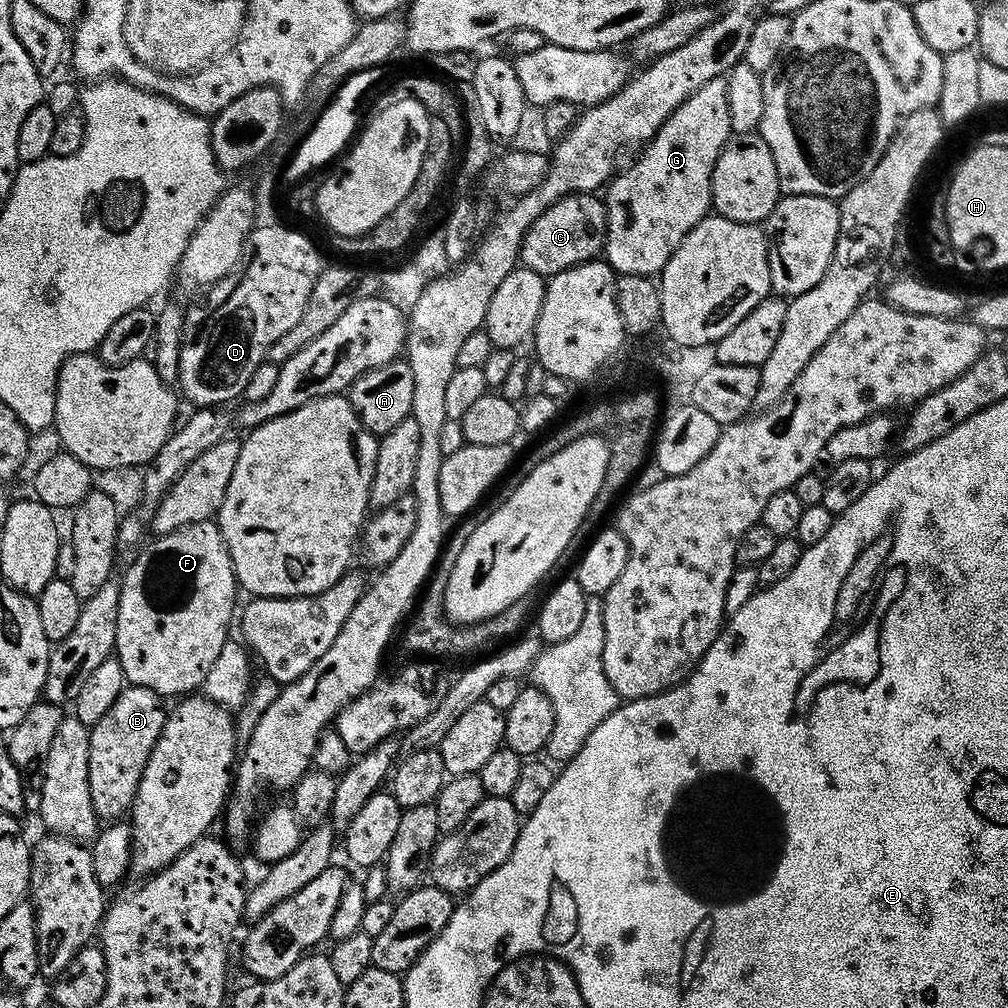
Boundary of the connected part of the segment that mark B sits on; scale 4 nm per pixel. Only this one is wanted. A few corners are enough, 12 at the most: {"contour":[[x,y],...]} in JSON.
{"contour":[[125,687],[91,729],[90,794],[102,822],[131,813],[169,713]]}

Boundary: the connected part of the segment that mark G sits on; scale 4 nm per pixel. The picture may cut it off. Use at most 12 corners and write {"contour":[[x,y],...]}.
{"contour":[[702,86],[607,185],[606,263],[656,278],[712,207],[733,139]]}

